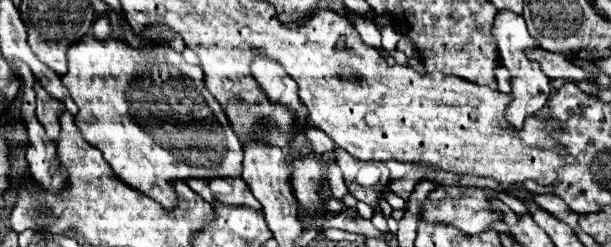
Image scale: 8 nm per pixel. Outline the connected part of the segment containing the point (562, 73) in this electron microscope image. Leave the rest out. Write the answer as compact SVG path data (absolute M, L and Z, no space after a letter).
M535 47L528 49L526 54L529 59L539 61L541 69L551 79L555 79L555 77L573 77L573 75L577 75L577 79L589 79L587 71L583 71L583 69L579 69L575 65L571 67L567 55L563 53L555 53Z

